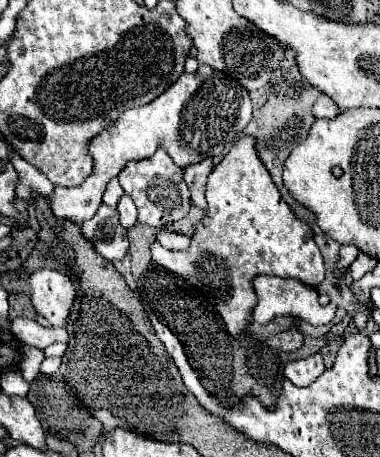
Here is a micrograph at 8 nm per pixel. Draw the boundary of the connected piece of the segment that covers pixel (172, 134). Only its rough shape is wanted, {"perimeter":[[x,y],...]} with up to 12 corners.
{"perimeter":[[207,65],[89,143],[91,175],[55,187],[55,219],[95,215],[109,179],[161,147],[177,167],[219,155],[249,91]]}

